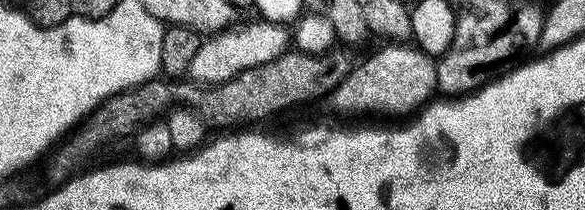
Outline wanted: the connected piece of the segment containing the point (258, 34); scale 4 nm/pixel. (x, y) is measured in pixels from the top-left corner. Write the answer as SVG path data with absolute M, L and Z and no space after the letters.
M255 18L245 24L233 23L232 27L222 32L209 35L200 45L200 49L190 63L187 75L193 81L204 84L221 84L234 78L242 70L250 70L250 66L258 66L262 62L270 62L270 58L278 58L289 51L290 32L283 23L274 20Z

